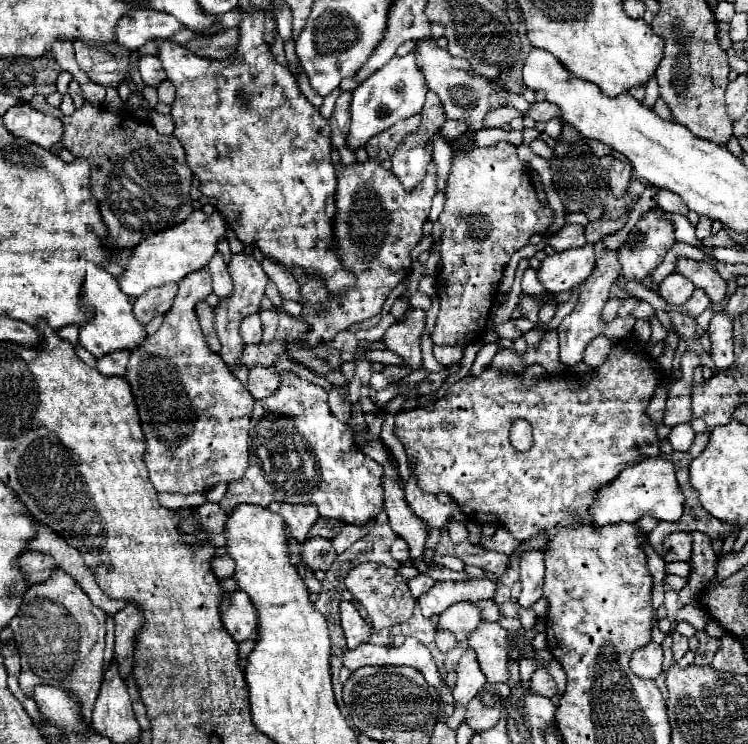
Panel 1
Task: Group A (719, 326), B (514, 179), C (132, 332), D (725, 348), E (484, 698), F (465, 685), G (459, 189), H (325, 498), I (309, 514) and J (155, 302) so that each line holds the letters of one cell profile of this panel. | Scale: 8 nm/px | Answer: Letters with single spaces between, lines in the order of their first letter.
A D
B G
C
E
F
H
I
J

